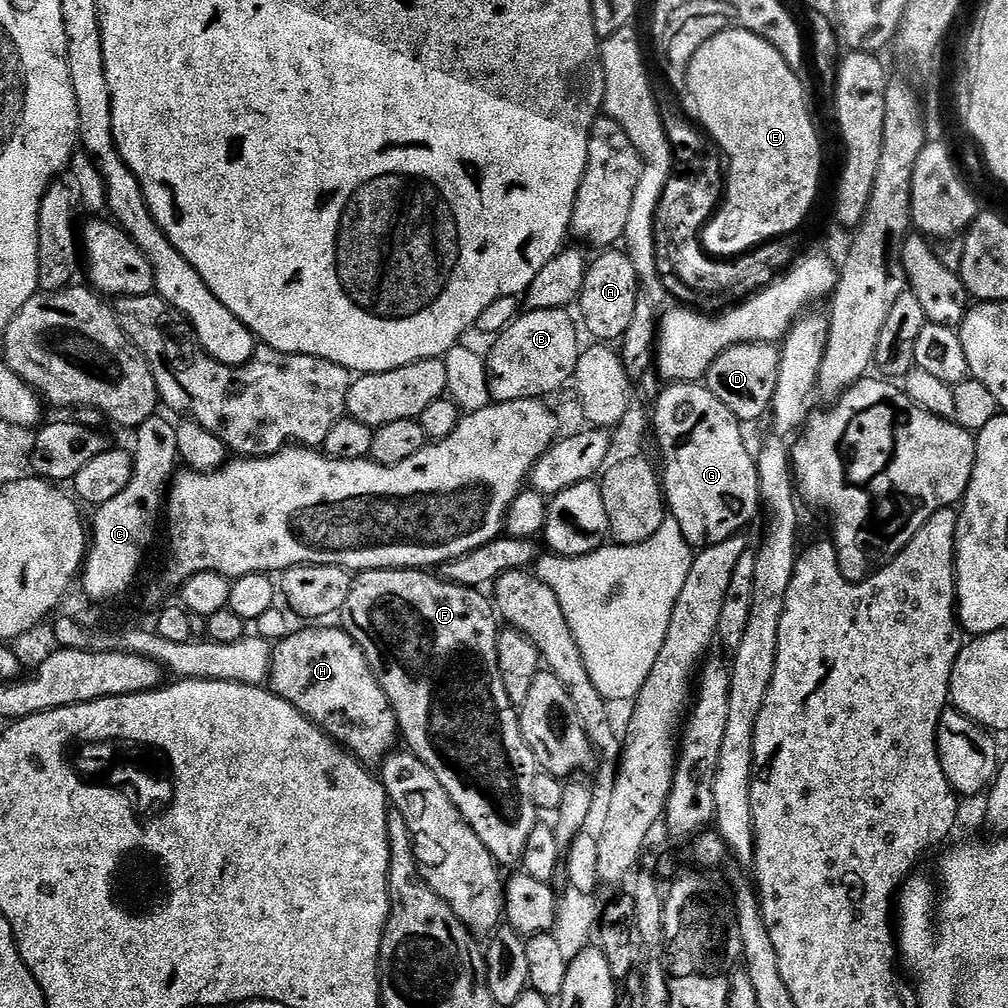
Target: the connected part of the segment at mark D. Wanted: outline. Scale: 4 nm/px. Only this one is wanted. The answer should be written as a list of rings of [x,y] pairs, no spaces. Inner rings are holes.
[[[775,343],[731,344],[722,350],[708,370],[706,385],[719,402],[732,411],[741,422],[760,420],[769,415],[772,392],[775,390],[776,370],[780,352]]]

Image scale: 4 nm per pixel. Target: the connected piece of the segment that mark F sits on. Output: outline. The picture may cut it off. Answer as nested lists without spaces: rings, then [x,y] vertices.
[[[374,568],[371,572],[361,572],[353,579],[350,592],[346,597],[344,608],[338,613],[339,623],[345,632],[354,638],[354,642],[359,645],[365,643],[364,636],[368,639],[367,647],[376,648],[368,658],[368,665],[372,667],[372,673],[378,678],[378,682],[384,687],[386,698],[390,702],[392,712],[396,716],[396,726],[399,735],[406,743],[407,751],[416,755],[419,760],[426,762],[430,770],[438,777],[438,782],[442,782],[442,787],[446,789],[446,794],[458,806],[462,818],[482,838],[482,846],[490,850],[490,854],[501,866],[507,864],[519,865],[524,858],[526,850],[526,838],[530,838],[530,830],[538,823],[538,809],[532,797],[532,787],[534,778],[538,771],[538,765],[534,754],[526,746],[526,742],[520,736],[520,718],[517,705],[512,703],[511,698],[506,694],[506,686],[502,686],[500,671],[496,665],[496,637],[498,635],[497,617],[494,615],[494,604],[488,600],[479,588],[467,588],[461,584],[451,584],[448,580],[434,575],[428,570],[417,570],[414,568]]]

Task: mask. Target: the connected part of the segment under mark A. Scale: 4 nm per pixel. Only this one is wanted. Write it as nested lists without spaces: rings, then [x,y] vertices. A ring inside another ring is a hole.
[[[604,250],[597,256],[600,257],[589,263],[586,278],[582,282],[578,301],[581,316],[579,319],[582,321],[583,331],[585,333],[588,331],[593,336],[591,338],[593,341],[619,342],[630,327],[634,306],[641,291],[640,280],[625,251]],[[582,319],[584,319],[584,324]]]

